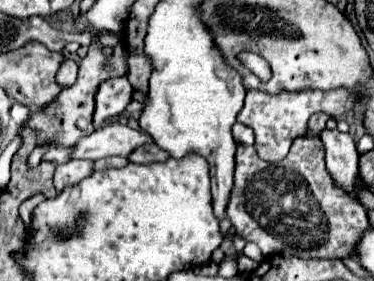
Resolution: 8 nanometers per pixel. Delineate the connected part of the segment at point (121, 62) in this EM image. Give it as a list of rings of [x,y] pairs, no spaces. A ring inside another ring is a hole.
[[[97,39],[91,41],[89,45],[89,53],[87,57],[83,57],[81,67],[79,67],[79,77],[75,81],[73,87],[63,89],[57,97],[57,101],[53,101],[53,105],[49,105],[47,109],[41,109],[37,115],[33,115],[29,119],[29,127],[33,127],[37,131],[37,139],[39,143],[57,143],[59,147],[71,147],[75,145],[81,137],[87,137],[89,133],[93,133],[93,125],[91,125],[91,115],[95,109],[95,91],[99,87],[101,81],[109,79],[109,77],[121,77],[127,73],[127,50],[123,43],[119,43],[114,47],[113,54],[110,56],[103,55],[101,51],[101,43]]]

